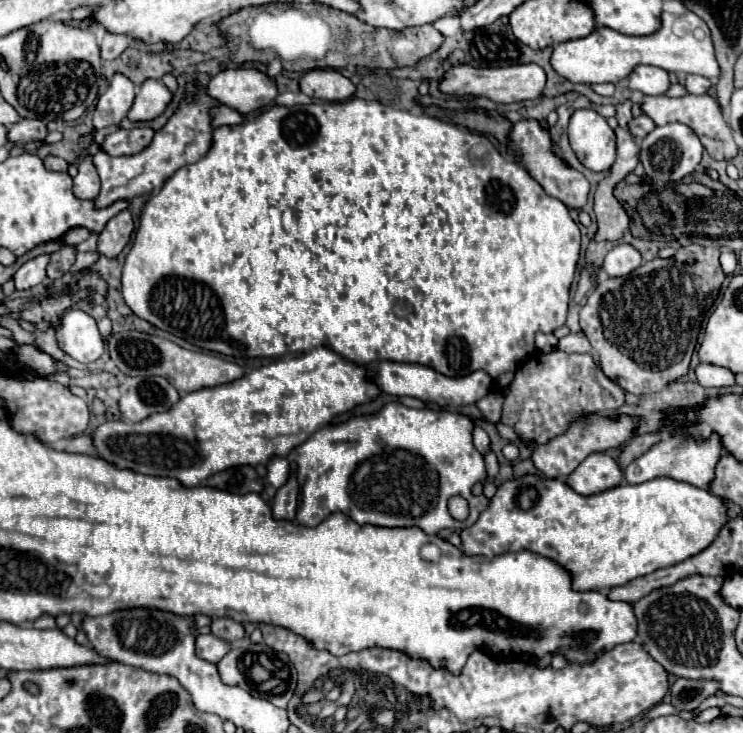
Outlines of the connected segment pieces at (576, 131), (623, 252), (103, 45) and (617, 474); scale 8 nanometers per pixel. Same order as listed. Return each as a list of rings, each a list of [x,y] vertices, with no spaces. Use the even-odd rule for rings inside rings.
[[[577,109],[567,127],[571,149],[591,171],[605,171],[615,163],[615,133],[593,109]]]
[[[615,245],[603,259],[603,273],[609,277],[623,277],[641,265],[641,255],[631,245]]]
[[[105,33],[103,39],[101,39],[101,43],[99,43],[101,59],[105,59],[105,61],[117,59],[127,47],[129,47],[129,37],[125,37],[125,35],[111,35],[111,33]]]
[[[591,453],[569,477],[567,485],[579,495],[593,495],[619,485],[623,471],[617,461],[605,453]]]

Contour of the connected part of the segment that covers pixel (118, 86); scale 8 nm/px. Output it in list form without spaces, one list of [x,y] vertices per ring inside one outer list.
[[[117,73],[109,83],[107,91],[97,101],[93,113],[93,127],[103,129],[109,125],[117,125],[131,109],[133,99],[135,99],[135,83],[127,75]]]

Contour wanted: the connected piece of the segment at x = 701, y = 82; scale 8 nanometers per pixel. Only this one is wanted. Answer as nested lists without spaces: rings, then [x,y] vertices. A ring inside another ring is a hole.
[[[687,75],[687,81],[685,81],[685,89],[691,93],[691,95],[703,95],[709,91],[713,83],[707,79],[707,77],[701,77],[701,75]]]

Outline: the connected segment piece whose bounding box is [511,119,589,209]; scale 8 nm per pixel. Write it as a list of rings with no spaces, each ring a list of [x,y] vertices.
[[[521,119],[515,123],[511,139],[515,143],[517,149],[521,149],[523,153],[523,167],[527,167],[527,171],[531,173],[531,177],[551,195],[561,199],[563,203],[567,203],[567,207],[573,209],[581,209],[587,203],[587,193],[589,193],[589,181],[575,169],[569,169],[559,157],[555,157],[549,149],[551,141],[549,141],[549,133],[539,125],[537,119]]]

